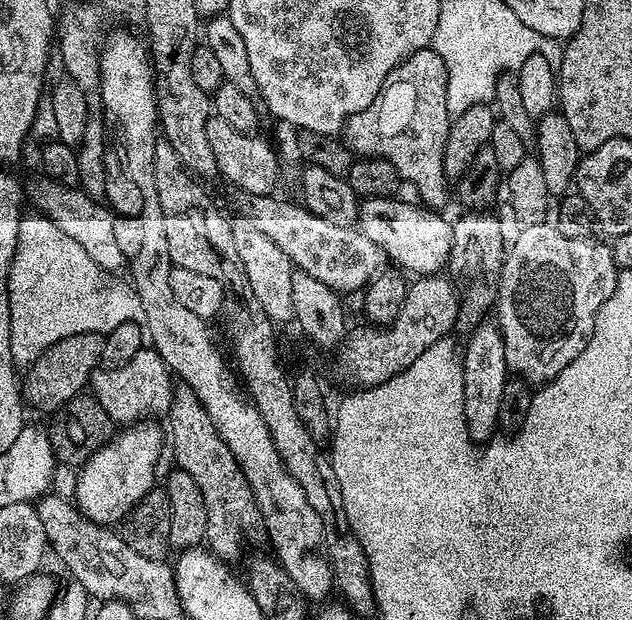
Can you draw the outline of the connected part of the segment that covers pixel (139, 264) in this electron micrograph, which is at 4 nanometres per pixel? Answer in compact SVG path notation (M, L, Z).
M114 33L101 46L98 55L98 87L102 94L100 116L106 120L106 129L110 132L110 139L106 145L106 195L105 200L109 208L117 214L116 233L121 250L124 251L130 271L134 271L132 284L138 290L142 304L144 329L148 334L149 344L160 355L167 369L179 382L190 385L192 392L198 396L201 408L212 419L216 427L219 440L222 440L234 456L239 470L246 473L246 481L250 484L250 493L262 512L262 521L266 524L266 533L270 536L270 545L275 549L276 560L282 570L290 576L292 583L296 583L298 592L307 602L325 602L331 592L336 589L334 563L326 547L324 523L320 523L320 515L308 503L308 495L296 483L294 476L286 469L286 464L280 459L276 451L276 443L272 443L272 435L264 423L262 413L254 406L254 402L244 392L235 370L226 366L220 350L214 346L210 333L206 330L207 322L203 318L192 315L180 299L174 294L174 281L170 277L172 262L168 251L168 218L162 214L162 204L156 183L154 170L154 147L160 140L160 126L158 123L158 100L154 94L154 71L148 54L147 46L141 36L133 37L130 33Z

